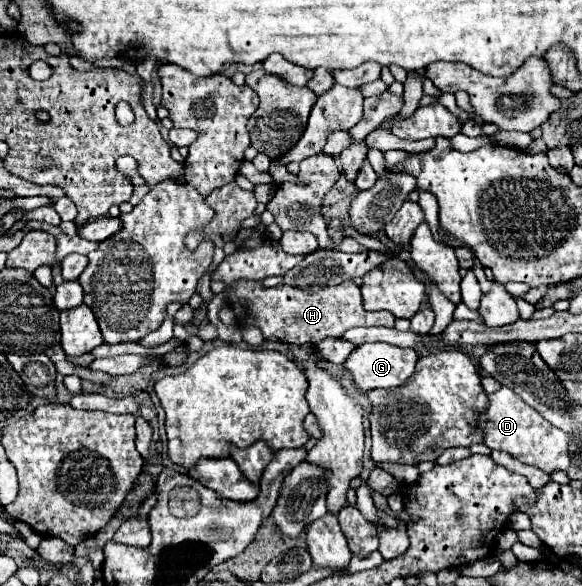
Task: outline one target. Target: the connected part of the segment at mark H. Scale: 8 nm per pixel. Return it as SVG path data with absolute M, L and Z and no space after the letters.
M257 280L233 282L229 286L229 306L237 316L237 324L253 324L257 326L265 340L273 342L289 342L295 346L301 344L317 344L327 336L341 336L345 330L355 326L385 326L393 328L395 316L391 312L367 312L361 304L361 292L351 282L321 288L319 292L305 292L289 284L277 284L273 288L265 288Z

